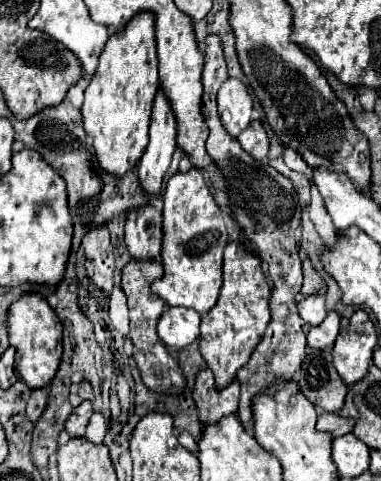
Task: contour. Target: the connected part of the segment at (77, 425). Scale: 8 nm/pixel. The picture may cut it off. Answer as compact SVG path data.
M87 400L81 402L81 404L73 410L73 414L67 418L65 430L67 430L71 436L85 436L85 426L87 426L91 414L93 414L91 402L87 402Z

